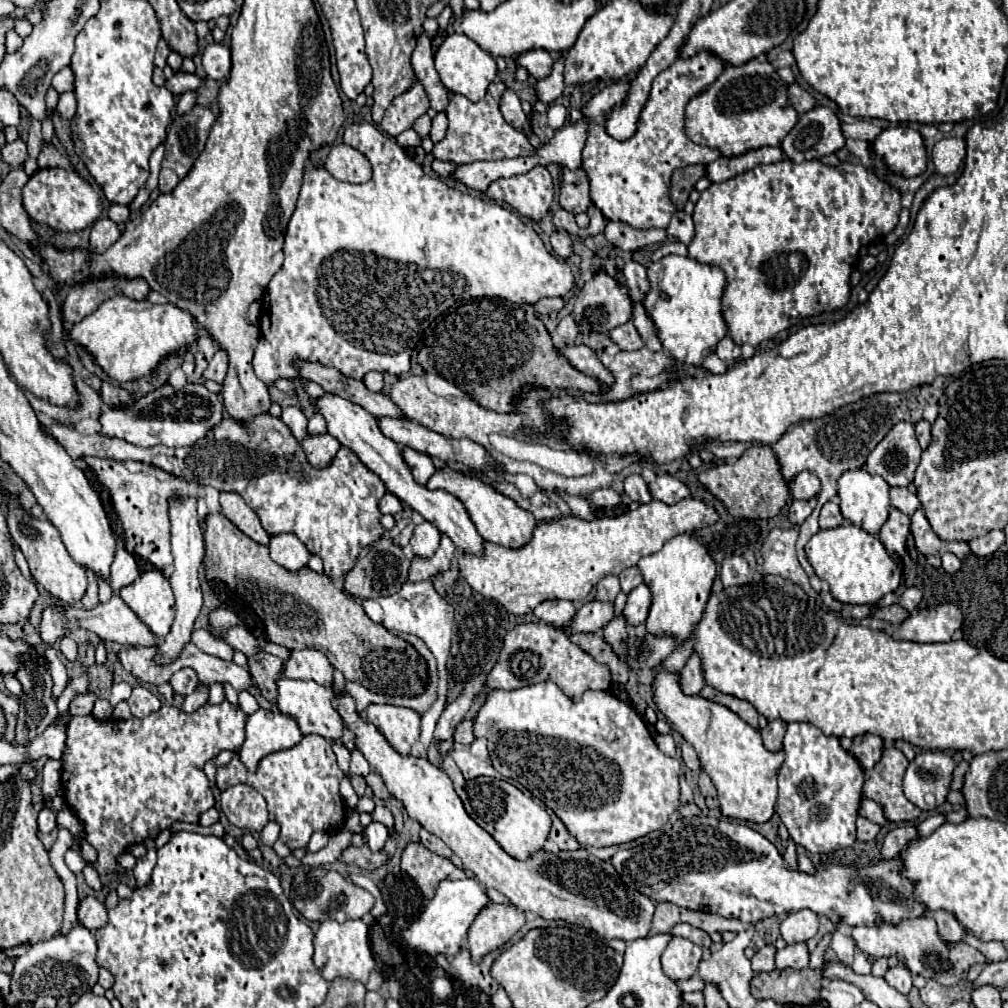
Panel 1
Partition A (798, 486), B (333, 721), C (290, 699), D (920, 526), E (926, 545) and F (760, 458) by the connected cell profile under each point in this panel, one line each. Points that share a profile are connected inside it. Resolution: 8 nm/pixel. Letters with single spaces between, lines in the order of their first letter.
A
B C
D E
F

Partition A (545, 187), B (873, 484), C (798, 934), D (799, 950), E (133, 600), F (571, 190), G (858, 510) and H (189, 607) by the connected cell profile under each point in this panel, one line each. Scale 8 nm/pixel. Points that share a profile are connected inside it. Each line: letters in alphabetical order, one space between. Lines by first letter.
A
B G
C
D
E
F
H

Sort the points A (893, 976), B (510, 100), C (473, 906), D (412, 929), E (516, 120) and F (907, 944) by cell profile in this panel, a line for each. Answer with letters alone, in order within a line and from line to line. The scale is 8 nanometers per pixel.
A
B E
C D
F

